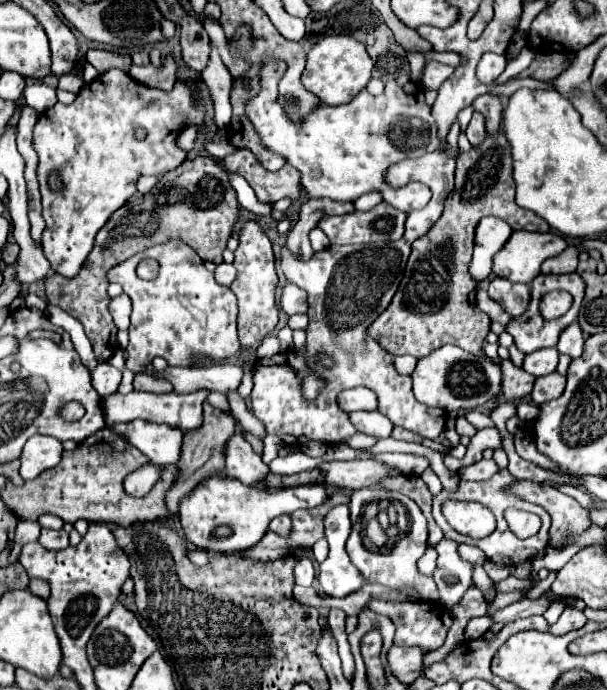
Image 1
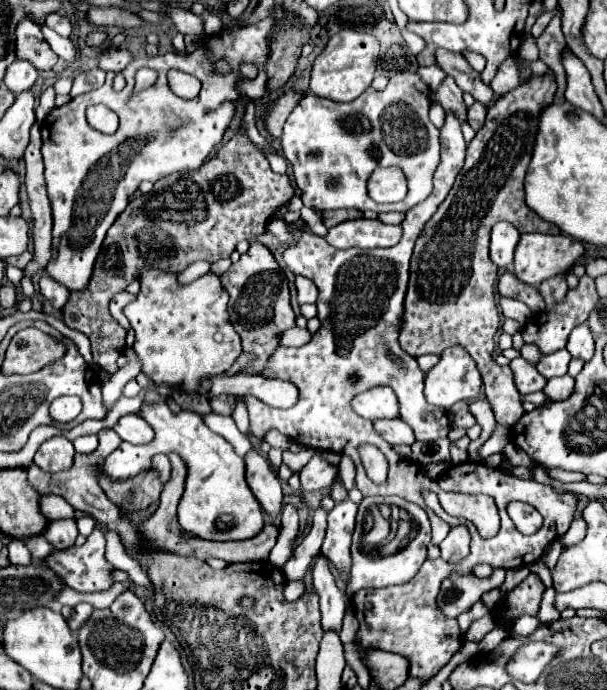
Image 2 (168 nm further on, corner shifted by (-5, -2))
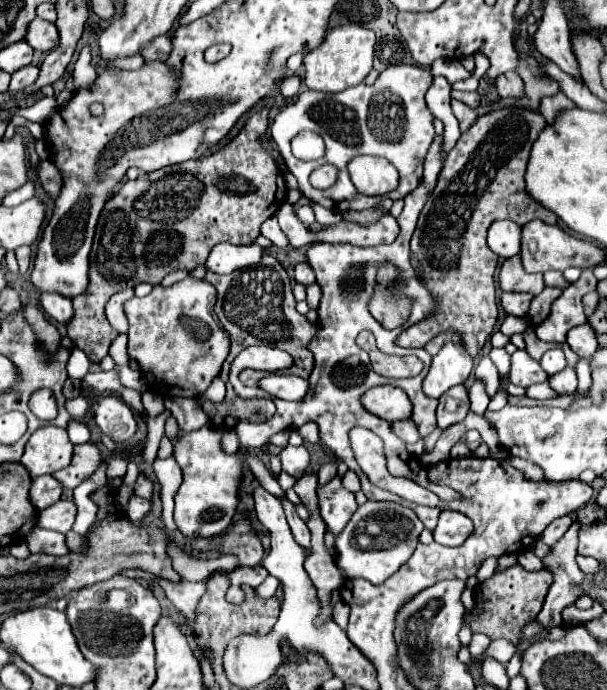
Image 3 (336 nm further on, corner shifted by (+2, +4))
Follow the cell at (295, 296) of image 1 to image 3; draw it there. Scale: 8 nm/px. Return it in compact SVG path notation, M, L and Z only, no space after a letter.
M307 262L297 264L297 266L295 266L295 280L301 282L301 284L305 284L305 286L313 284L313 282L315 282L315 272L313 272L313 268L311 268Z

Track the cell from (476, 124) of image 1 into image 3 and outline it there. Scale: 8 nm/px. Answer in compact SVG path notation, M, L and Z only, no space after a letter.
M453 90L451 96L453 96L455 100L465 102L465 104L471 106L471 108L477 108L477 106L479 106L479 94L477 94L477 92L457 92L457 90Z

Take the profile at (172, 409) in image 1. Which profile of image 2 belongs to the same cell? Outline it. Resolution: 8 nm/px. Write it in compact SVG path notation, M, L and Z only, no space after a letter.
M164 400L160 402L144 402L138 410L138 416L142 416L156 432L154 436L154 444L132 445L123 441L114 452L106 458L104 462L104 472L108 472L108 476L114 476L116 480L124 480L128 476L136 476L138 472L142 472L144 468L150 468L150 460L154 454L170 454L176 452L180 454L180 458L186 462L188 466L188 478L186 478L186 490L184 496L178 504L178 522L180 526L190 532L192 536L204 538L204 540L218 540L218 542L228 542L228 540L248 540L258 536L258 532L264 528L264 518L262 518L262 506L256 500L256 496L252 494L252 490L248 488L246 480L244 480L244 460L234 452L232 444L228 444L220 434L214 434L206 424L204 418L192 410L180 410L178 414L172 412L168 408L168 404Z

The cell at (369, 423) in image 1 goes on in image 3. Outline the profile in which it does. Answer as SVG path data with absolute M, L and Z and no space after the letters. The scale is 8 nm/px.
M409 420L409 422L395 422L393 424L393 430L407 444L415 444L417 440L421 440L421 434L419 434L417 424L413 420Z

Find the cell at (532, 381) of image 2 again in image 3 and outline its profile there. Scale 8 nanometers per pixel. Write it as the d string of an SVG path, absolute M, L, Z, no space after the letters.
M517 350L513 356L511 356L511 374L509 374L509 380L515 384L515 386L523 386L523 388L529 388L531 384L537 384L537 382L545 382L549 376L547 372L541 368L541 364L537 360L533 360L525 350Z

